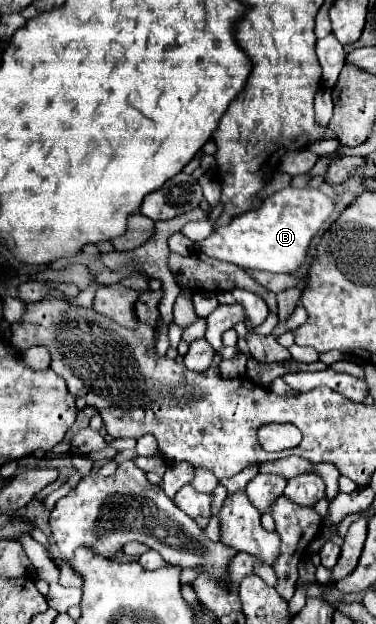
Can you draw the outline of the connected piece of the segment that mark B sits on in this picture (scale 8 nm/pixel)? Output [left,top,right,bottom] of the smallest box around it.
[193,187,333,273]

